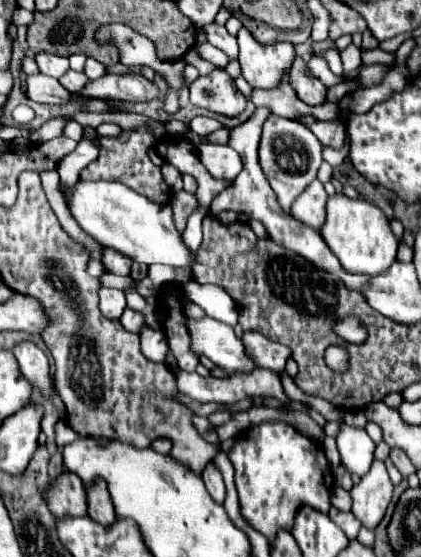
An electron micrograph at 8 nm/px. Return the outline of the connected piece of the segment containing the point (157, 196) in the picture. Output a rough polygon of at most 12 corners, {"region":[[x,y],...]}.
{"region":[[130,131],[100,139],[84,181],[120,181],[154,203],[172,197],[148,149],[156,137]]}

